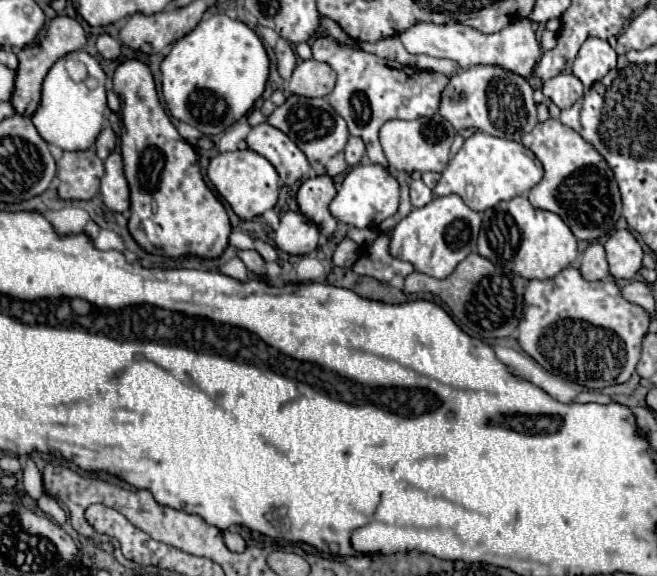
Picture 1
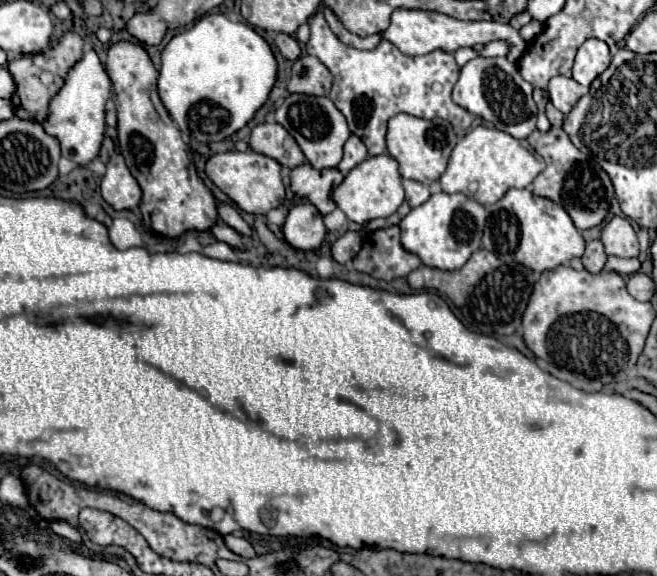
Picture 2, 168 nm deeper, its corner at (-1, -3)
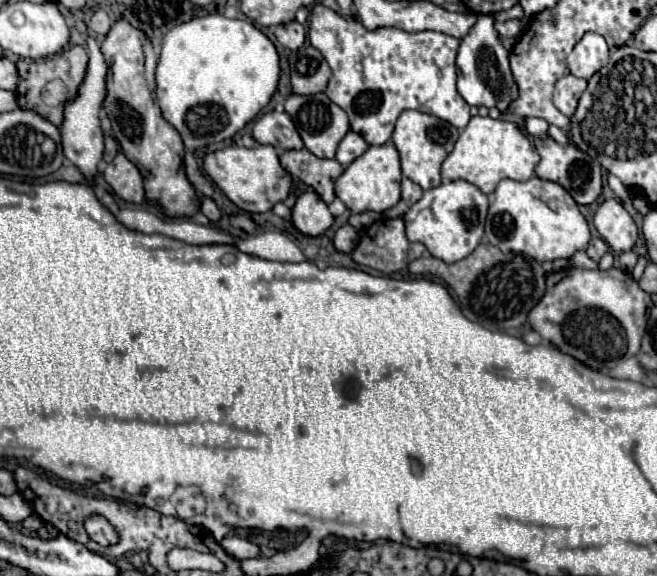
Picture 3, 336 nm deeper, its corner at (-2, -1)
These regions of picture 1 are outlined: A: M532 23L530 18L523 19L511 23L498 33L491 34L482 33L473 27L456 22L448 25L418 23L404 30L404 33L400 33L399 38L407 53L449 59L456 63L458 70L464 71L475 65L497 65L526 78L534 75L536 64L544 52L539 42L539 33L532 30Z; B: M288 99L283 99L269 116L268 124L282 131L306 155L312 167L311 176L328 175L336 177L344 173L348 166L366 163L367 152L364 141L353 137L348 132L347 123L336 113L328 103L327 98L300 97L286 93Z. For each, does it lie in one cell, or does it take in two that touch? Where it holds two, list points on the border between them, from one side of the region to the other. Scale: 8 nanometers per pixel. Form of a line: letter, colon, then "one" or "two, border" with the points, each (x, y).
A: one
B: two, border (351, 136), (345, 142), (343, 148), (344, 160), (348, 165)

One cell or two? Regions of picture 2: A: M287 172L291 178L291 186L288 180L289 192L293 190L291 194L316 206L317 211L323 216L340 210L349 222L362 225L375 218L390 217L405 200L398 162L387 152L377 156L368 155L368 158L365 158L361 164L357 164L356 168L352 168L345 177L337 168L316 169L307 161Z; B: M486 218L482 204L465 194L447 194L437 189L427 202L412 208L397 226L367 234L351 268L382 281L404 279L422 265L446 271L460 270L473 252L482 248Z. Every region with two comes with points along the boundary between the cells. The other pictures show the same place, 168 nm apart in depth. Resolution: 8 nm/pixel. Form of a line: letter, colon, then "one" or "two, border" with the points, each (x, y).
A: two, border (344, 177), (331, 192), (337, 209)
B: two, border (398, 225), (400, 243), (407, 250), (414, 253), (422, 264)

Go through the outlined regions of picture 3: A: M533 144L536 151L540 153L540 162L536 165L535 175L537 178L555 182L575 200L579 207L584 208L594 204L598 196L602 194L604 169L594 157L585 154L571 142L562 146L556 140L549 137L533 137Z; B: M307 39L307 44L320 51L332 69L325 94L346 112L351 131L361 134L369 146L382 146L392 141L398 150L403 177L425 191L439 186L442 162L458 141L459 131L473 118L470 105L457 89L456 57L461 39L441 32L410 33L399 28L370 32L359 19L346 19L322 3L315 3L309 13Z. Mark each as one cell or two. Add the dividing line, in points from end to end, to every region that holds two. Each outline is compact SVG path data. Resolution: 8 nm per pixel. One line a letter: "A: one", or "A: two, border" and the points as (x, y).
A: one
B: two, border (459, 130), (449, 121), (437, 115), (406, 108), (396, 119), (390, 137), (391, 140)

